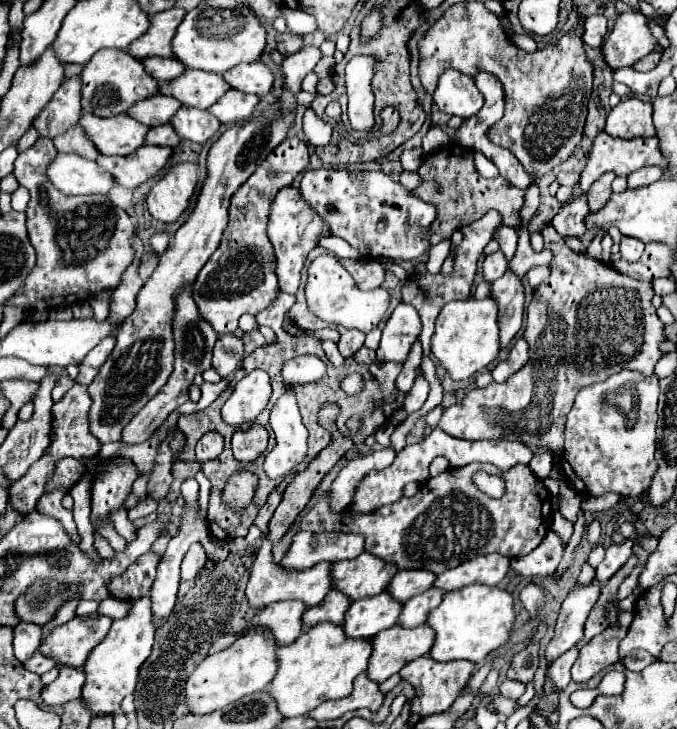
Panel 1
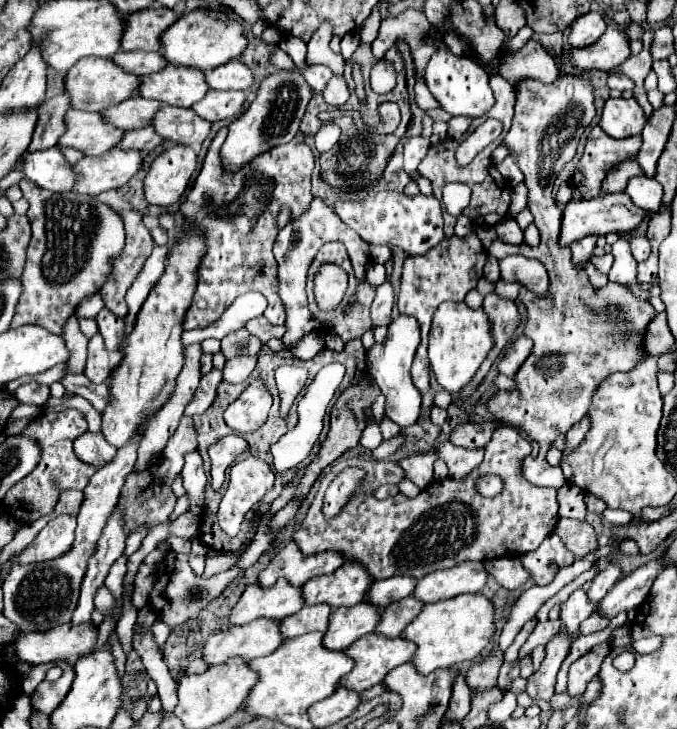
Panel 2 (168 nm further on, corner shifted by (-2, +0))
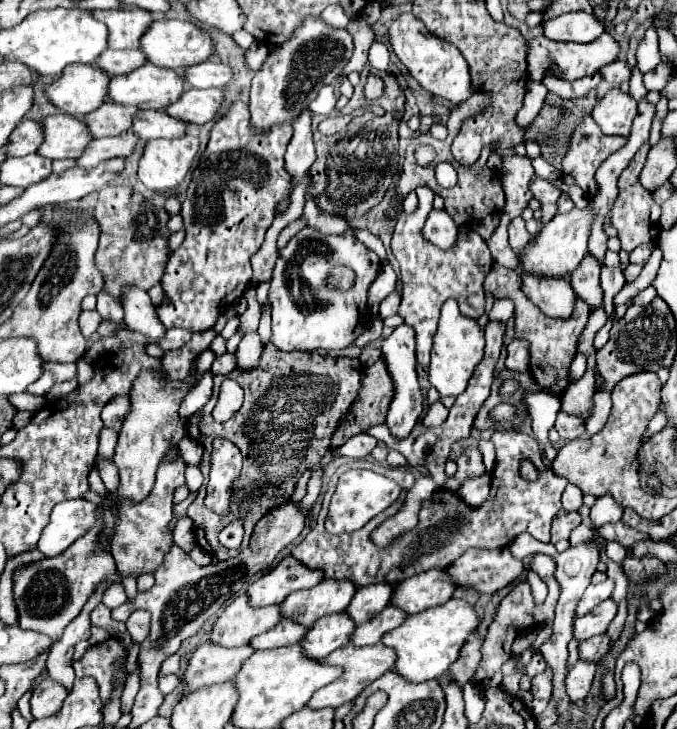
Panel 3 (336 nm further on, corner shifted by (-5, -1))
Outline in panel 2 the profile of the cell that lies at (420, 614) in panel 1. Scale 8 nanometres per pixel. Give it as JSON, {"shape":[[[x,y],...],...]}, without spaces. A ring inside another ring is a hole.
{"shape":[[[405,597],[401,601],[395,601],[391,605],[387,605],[381,611],[381,619],[375,627],[375,633],[381,633],[385,637],[401,637],[401,629],[405,629],[405,625],[409,625],[417,615],[419,609],[423,607],[421,601],[415,601],[415,597]]]}

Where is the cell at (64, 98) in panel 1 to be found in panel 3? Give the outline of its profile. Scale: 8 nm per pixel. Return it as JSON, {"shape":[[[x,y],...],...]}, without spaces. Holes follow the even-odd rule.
{"shape":[[[24,118],[18,128],[8,138],[8,156],[26,156],[38,150],[42,144],[42,124],[30,118]]]}

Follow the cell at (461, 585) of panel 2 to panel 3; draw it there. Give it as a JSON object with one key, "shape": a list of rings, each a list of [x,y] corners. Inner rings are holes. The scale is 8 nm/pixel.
{"shape":[[[428,570],[426,574],[416,574],[414,578],[406,578],[406,582],[400,582],[394,588],[392,604],[406,610],[408,614],[416,614],[416,612],[422,612],[422,610],[432,608],[432,606],[442,606],[446,600],[452,598],[452,594],[456,590],[458,590],[458,584],[452,582],[450,574],[444,574],[442,570]]]}

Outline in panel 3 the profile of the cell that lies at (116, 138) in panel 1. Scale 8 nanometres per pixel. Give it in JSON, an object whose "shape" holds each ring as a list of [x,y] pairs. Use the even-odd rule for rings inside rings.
{"shape":[[[54,114],[42,120],[44,124],[44,144],[38,148],[38,154],[58,160],[58,158],[78,158],[82,150],[94,140],[82,118],[68,114]]]}

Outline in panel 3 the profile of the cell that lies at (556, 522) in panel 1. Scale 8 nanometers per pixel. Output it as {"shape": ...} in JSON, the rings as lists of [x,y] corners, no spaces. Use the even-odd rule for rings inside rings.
{"shape":[[[536,554],[534,556],[534,572],[548,584],[548,598],[544,600],[542,606],[534,606],[532,604],[532,594],[530,594],[530,586],[528,582],[522,582],[522,584],[516,584],[514,590],[500,602],[500,608],[494,616],[494,622],[490,624],[488,628],[488,634],[484,638],[484,644],[482,644],[482,662],[478,666],[478,672],[474,676],[474,680],[478,682],[478,686],[500,686],[502,682],[502,664],[512,656],[510,654],[510,648],[512,648],[512,642],[516,640],[518,632],[526,632],[530,630],[532,626],[540,624],[540,622],[552,622],[554,620],[554,608],[556,608],[556,602],[558,602],[558,594],[560,594],[560,586],[558,582],[554,582],[554,558],[546,556],[546,554]]]}

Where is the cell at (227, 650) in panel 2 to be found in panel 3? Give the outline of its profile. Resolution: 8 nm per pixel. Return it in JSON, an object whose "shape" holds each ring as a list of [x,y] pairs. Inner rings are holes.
{"shape":[[[204,642],[200,648],[196,648],[184,672],[184,680],[188,682],[184,694],[202,686],[220,684],[234,678],[234,674],[238,674],[238,666],[242,666],[242,662],[254,652],[256,650],[250,644],[238,648],[224,648],[214,646],[214,642]]]}

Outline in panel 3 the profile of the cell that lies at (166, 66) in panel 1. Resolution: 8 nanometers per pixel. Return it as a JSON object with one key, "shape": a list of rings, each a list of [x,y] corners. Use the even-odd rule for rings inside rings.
{"shape":[[[104,50],[102,56],[96,60],[96,66],[100,66],[104,72],[112,76],[128,74],[130,70],[136,70],[146,64],[146,56],[142,50]]]}

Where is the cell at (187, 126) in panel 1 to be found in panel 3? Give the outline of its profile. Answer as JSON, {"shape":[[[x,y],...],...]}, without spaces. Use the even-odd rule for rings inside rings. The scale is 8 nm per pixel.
{"shape":[[[140,110],[132,124],[132,130],[142,140],[180,138],[190,134],[190,128],[192,128],[190,122],[182,122],[180,118],[170,118],[164,110]]]}

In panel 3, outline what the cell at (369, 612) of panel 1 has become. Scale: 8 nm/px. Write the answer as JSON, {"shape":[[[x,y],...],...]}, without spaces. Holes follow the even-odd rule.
{"shape":[[[346,612],[330,614],[320,618],[300,642],[302,650],[310,658],[326,658],[332,650],[350,644],[350,634],[354,634],[354,622]]]}

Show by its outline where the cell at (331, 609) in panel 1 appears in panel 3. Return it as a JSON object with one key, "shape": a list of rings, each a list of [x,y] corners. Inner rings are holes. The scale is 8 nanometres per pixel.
{"shape":[[[288,618],[280,620],[272,630],[256,636],[250,640],[250,644],[256,650],[266,650],[266,648],[280,648],[280,646],[290,646],[290,644],[298,644],[304,636],[306,636],[304,626],[298,626],[298,622],[290,622]]]}

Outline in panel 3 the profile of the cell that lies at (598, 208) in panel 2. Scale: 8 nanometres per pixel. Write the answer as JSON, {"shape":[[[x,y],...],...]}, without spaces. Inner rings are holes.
{"shape":[[[592,206],[586,208],[572,208],[566,214],[556,214],[524,248],[522,252],[522,270],[534,272],[538,276],[568,276],[578,266],[578,262],[584,258],[588,236],[592,222],[596,218],[596,210]]]}

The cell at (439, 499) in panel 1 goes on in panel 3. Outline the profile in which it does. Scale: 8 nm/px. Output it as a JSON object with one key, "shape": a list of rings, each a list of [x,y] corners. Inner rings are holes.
{"shape":[[[494,430],[490,440],[496,446],[496,466],[494,466],[490,496],[484,504],[468,506],[462,498],[458,498],[450,490],[434,492],[432,498],[422,502],[418,512],[418,524],[410,532],[404,532],[402,536],[398,536],[386,548],[378,548],[372,542],[370,534],[386,518],[392,518],[404,503],[394,502],[382,514],[372,518],[362,530],[350,532],[350,534],[330,534],[324,528],[324,516],[326,516],[326,506],[329,506],[336,488],[337,481],[333,478],[325,491],[324,506],[320,510],[316,526],[304,536],[300,544],[292,548],[292,556],[296,556],[308,568],[322,568],[324,578],[352,580],[356,586],[368,586],[376,582],[398,584],[414,574],[420,574],[432,568],[446,570],[468,548],[484,548],[484,550],[506,548],[522,532],[528,532],[540,542],[550,542],[550,524],[562,508],[560,496],[568,484],[566,478],[556,476],[551,466],[548,467],[543,462],[536,438],[522,434],[518,430]],[[522,458],[533,458],[534,465],[540,470],[536,482],[526,482],[520,478],[518,468]],[[456,516],[464,516],[464,526],[462,522],[456,520]]]}

